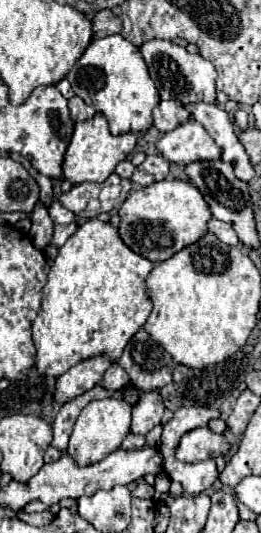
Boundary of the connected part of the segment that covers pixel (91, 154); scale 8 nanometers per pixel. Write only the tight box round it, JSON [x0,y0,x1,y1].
[63,112,137,184]

